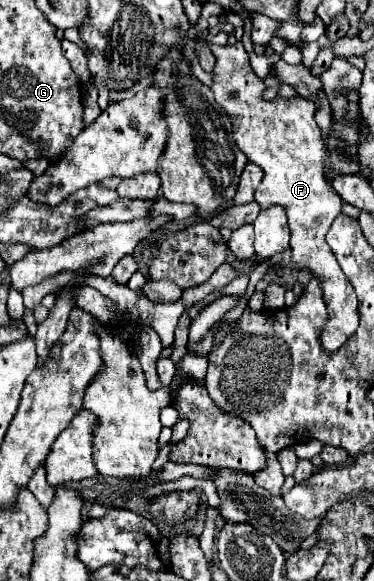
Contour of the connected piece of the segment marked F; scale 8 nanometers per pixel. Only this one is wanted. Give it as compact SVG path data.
M242 41L226 47L212 47L212 53L216 57L210 85L214 99L232 121L238 147L246 153L250 163L258 165L264 171L264 179L258 185L254 199L260 203L262 209L276 203L286 209L292 233L292 263L296 269L308 267L312 275L322 277L322 291L330 313L328 325L324 327L322 335L322 347L326 351L336 351L358 327L358 297L324 241L324 235L340 213L342 201L324 177L324 151L320 129L314 119L316 105L300 95L292 99L276 95L276 99L266 101L266 85L252 71Z

